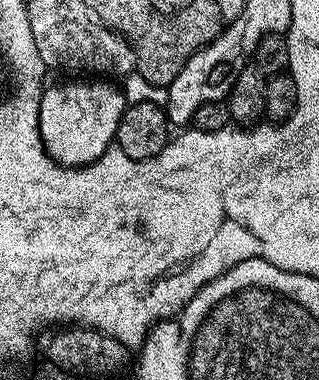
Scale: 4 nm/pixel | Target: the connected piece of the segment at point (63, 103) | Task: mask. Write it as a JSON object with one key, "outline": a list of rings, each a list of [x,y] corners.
{"outline":[[[107,79],[65,80],[65,84],[49,83],[40,93],[40,141],[53,161],[63,168],[85,168],[113,147],[126,101],[123,91]]]}

